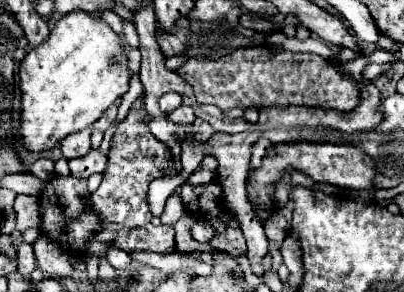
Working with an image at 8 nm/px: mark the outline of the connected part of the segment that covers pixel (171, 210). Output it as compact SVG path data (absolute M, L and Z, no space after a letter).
M171 193L169 199L167 199L167 203L165 203L161 221L163 221L163 223L175 223L175 221L181 217L183 209L185 209L185 207L183 207L181 197L177 197L177 193Z

